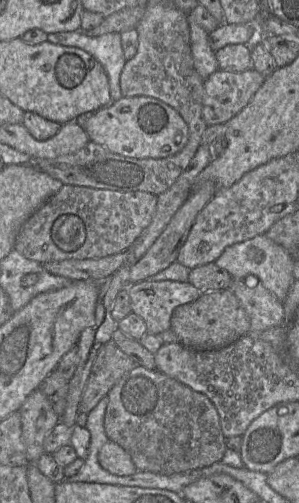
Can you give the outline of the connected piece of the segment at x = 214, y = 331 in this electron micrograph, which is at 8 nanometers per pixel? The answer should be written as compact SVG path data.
M227 288L201 293L197 300L176 307L171 316L170 330L175 333L179 343L197 350L212 351L229 346L249 334L250 320L238 298Z

